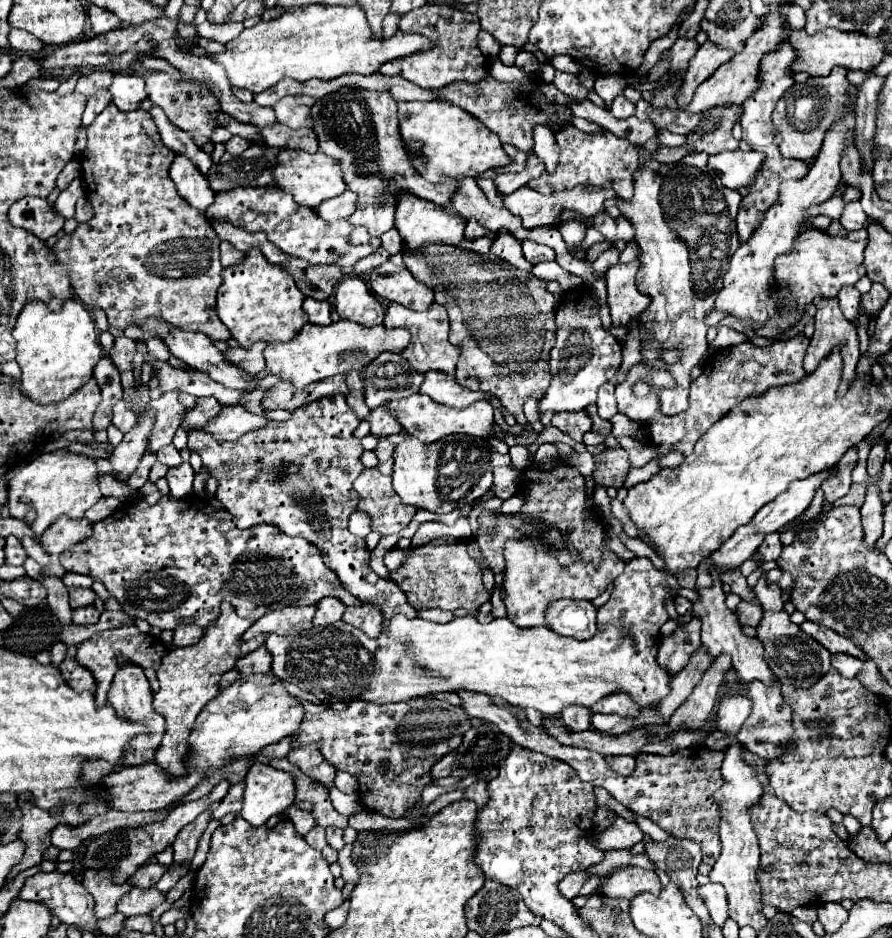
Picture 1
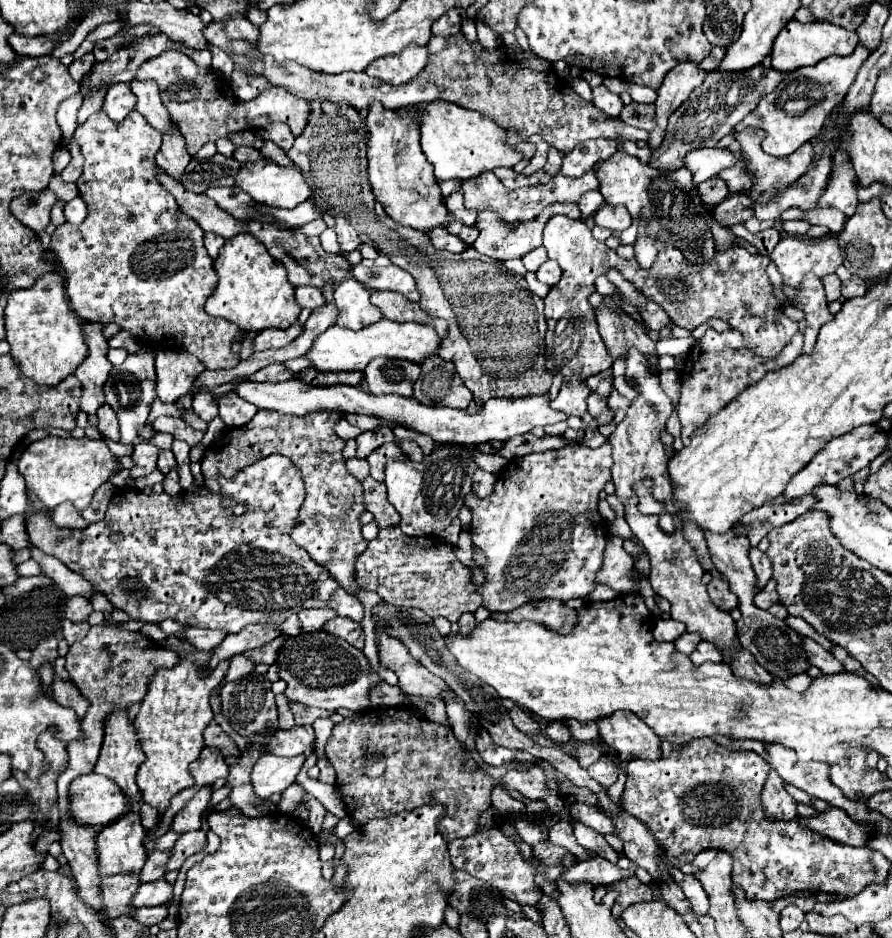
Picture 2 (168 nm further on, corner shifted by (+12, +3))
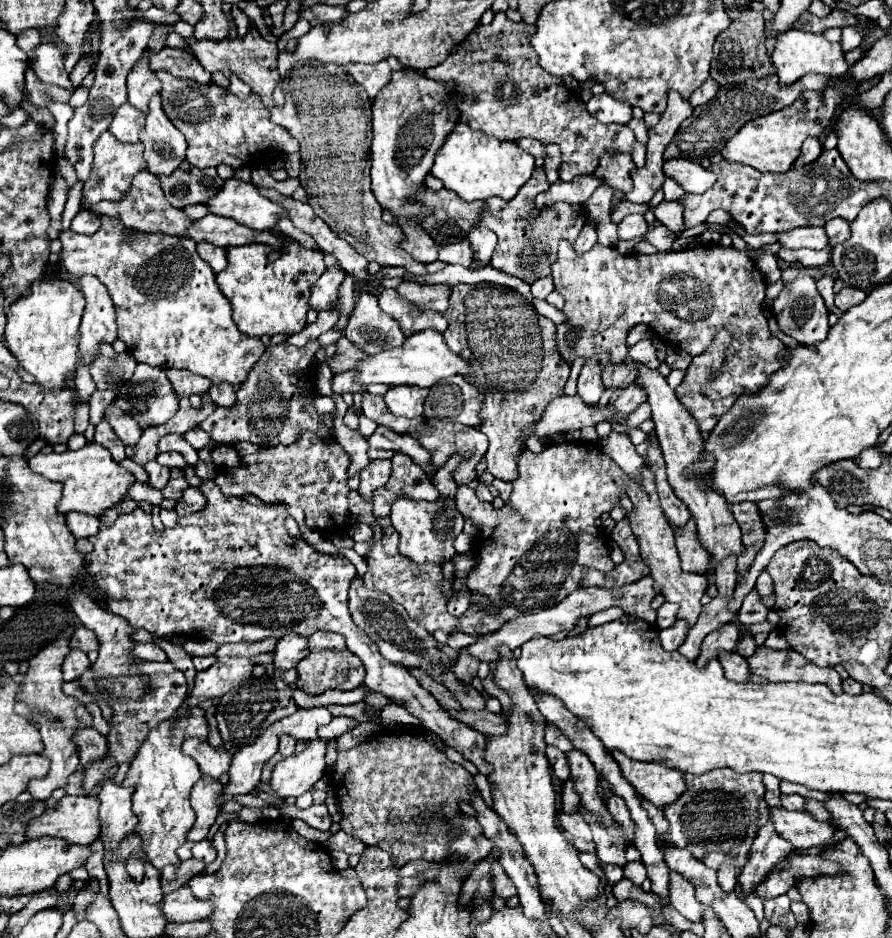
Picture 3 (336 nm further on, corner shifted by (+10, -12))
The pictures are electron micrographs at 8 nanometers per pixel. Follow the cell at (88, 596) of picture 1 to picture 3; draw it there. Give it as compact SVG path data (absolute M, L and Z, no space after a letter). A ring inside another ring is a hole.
M79 626L71 638L71 648L79 648L83 652L91 652L99 648L99 640L95 636L95 632L91 632L85 626Z

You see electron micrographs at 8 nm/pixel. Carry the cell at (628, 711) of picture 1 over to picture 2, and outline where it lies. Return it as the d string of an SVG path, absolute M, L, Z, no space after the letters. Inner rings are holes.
M617 711L609 717L597 719L599 735L605 745L619 751L623 759L657 757L661 739L637 715Z

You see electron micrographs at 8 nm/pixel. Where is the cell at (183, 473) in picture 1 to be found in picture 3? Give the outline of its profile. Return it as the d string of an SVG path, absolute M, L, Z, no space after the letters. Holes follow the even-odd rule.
M187 488L187 492L183 492L183 498L177 504L177 514L179 516L187 516L187 514L195 514L199 510L203 510L207 504L205 496L199 492L199 488Z

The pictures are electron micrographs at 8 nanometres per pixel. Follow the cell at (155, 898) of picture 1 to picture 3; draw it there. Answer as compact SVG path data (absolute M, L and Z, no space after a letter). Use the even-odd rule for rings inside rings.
M179 888L171 892L163 900L163 914L171 922L193 922L203 920L213 912L211 900L199 900L191 892L191 888Z

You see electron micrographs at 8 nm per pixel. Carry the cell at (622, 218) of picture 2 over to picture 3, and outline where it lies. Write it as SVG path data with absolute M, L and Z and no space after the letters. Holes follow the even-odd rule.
M629 214L627 218L623 218L623 222L617 228L619 228L621 240L631 240L647 232L647 222L643 214Z

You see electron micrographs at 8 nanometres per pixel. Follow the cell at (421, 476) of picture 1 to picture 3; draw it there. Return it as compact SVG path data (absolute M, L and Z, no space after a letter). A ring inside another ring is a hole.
M407 498L395 500L391 508L391 524L399 534L399 552L409 560L423 564L443 564L455 556L453 540L463 530L463 516L455 508L455 500L437 500L437 502L413 502Z

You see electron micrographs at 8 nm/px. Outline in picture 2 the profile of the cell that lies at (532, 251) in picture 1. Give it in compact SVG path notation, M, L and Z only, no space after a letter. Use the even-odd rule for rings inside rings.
M537 247L537 249L533 249L529 255L523 257L523 265L525 265L529 271L537 271L539 265L541 265L545 259L547 259L545 249L543 249L543 247Z

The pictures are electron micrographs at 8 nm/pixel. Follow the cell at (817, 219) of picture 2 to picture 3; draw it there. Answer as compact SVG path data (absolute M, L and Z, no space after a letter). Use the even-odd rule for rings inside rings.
M795 228L789 232L779 232L777 242L789 250L799 250L799 248L823 250L827 248L827 234L823 228Z

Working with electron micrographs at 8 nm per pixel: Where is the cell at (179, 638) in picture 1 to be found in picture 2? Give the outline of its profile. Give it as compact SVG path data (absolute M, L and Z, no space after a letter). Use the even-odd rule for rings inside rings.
M183 627L183 641L191 643L195 649L215 649L223 639L225 639L225 631L207 631L207 629L199 629L199 627Z

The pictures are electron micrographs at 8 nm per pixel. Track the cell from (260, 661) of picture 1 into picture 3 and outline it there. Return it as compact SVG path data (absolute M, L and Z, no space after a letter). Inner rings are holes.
M291 632L277 644L277 662L275 662L275 666L289 670L289 668L295 668L307 656L309 656L307 638Z

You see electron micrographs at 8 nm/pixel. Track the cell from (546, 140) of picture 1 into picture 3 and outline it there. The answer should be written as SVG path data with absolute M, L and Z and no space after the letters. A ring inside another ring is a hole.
M535 168L531 180L519 190L519 194L505 202L499 198L489 198L483 204L483 212L479 216L477 226L485 226L497 234L497 248L491 258L491 266L507 272L515 278L521 278L527 284L533 284L539 278L551 276L551 264L555 264L557 246L561 240L575 242L581 228L587 222L587 210L583 206L573 206L565 202L557 202L553 206L547 206L539 212L535 220L527 220L531 216L531 210L535 208L535 196L543 190L547 190L549 182L545 176L545 168Z

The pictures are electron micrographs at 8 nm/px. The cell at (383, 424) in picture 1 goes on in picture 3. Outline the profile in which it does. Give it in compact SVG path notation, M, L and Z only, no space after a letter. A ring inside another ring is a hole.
M373 460L363 472L361 472L361 486L359 486L359 494L365 500L373 498L373 492L377 488L383 488L389 480L391 474L391 462L389 460Z

